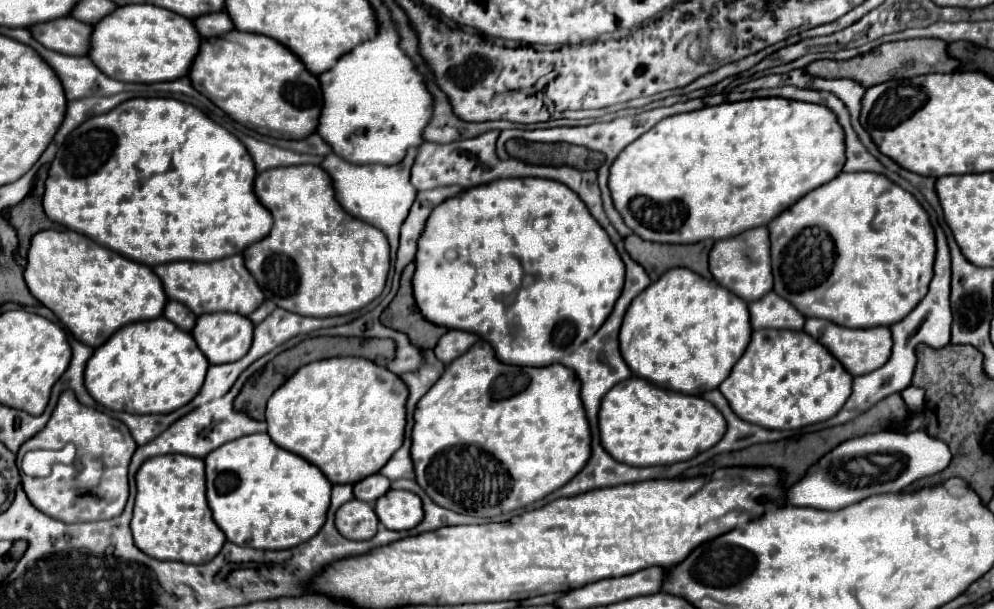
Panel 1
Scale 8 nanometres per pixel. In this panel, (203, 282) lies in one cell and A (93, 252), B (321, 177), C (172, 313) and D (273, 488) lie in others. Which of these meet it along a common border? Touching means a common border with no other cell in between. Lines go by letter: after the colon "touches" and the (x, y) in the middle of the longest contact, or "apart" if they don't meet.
A: touches (160, 282)
B: touches (252, 276)
C: touches (185, 305)
D: apart

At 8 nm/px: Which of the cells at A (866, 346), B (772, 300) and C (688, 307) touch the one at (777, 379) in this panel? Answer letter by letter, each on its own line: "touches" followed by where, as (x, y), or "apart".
A: touches (829, 353)
B: touches (779, 329)
C: touches (736, 361)

